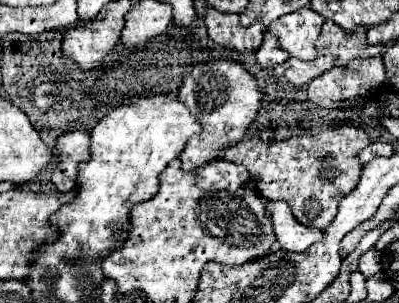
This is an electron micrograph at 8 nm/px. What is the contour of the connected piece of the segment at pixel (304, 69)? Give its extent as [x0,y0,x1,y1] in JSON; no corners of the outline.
[285,56,335,86]

